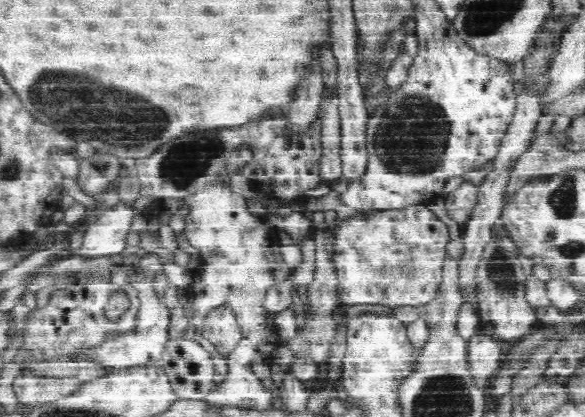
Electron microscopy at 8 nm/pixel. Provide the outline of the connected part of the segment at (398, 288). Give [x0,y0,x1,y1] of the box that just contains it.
[332,204,450,307]

